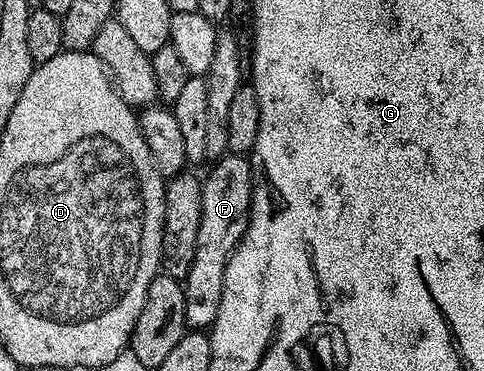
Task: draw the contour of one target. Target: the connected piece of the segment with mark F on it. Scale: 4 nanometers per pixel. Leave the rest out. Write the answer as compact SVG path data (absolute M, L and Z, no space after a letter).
M224 155L214 162L207 177L202 178L201 191L201 225L197 234L197 249L193 256L192 267L188 271L186 280L182 282L185 295L185 315L187 324L192 330L203 331L217 319L217 310L221 308L221 293L225 287L225 267L229 263L231 253L247 234L247 224L251 218L251 162L243 155Z

